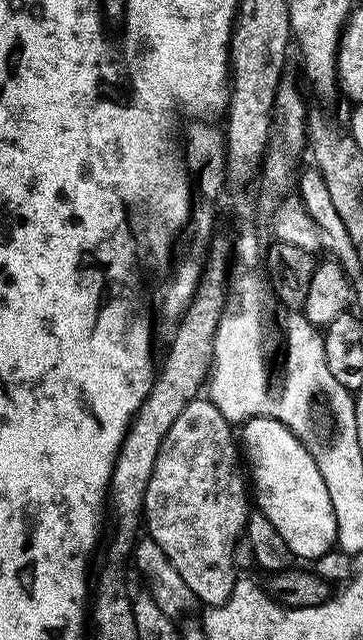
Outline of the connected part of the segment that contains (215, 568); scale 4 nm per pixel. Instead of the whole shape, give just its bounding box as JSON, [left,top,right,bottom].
[142,397,252,607]

